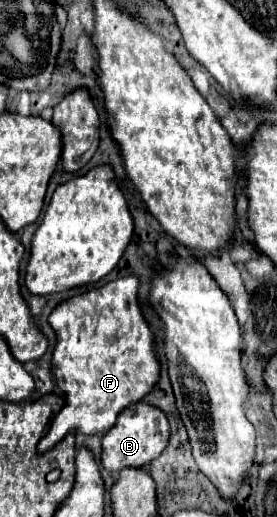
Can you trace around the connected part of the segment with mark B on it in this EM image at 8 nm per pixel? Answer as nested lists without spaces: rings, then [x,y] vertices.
[[[143,400],[127,406],[119,414],[117,424],[103,438],[103,456],[101,456],[103,468],[109,472],[119,472],[123,468],[141,468],[143,464],[161,456],[161,452],[169,444],[169,432],[171,428],[167,414],[161,408],[151,406]]]

